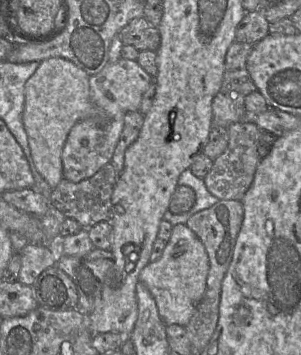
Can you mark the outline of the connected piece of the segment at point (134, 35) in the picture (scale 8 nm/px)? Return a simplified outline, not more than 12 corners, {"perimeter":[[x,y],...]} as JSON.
{"perimeter":[[145,18],[119,33],[124,45],[157,51],[159,30]]}

